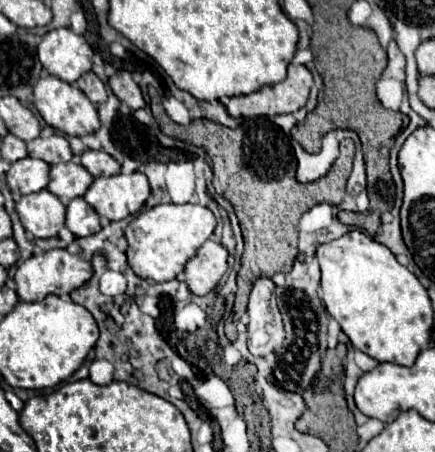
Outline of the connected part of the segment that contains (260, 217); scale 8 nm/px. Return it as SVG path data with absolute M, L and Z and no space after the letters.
M156 94L150 100L152 114L160 126L160 130L172 138L186 140L190 144L202 144L202 148L212 158L214 172L214 188L220 196L224 196L232 206L240 220L242 236L244 236L244 254L242 268L238 272L238 290L232 320L238 320L246 312L248 294L252 282L260 276L274 276L276 272L288 272L298 254L298 220L300 216L316 204L340 204L344 198L344 186L352 170L354 158L354 142L342 140L340 156L332 164L330 172L316 182L300 184L296 182L296 162L290 144L290 136L286 136L276 124L266 118L244 120L238 128L230 130L210 120L192 120L188 126L174 124L166 118L164 108L156 102Z

